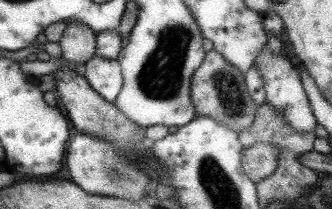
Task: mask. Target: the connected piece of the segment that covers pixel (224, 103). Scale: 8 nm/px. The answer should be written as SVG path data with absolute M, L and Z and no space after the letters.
M214 50L206 53L203 64L192 78L191 99L196 116L211 117L220 125L228 126L238 133L254 124L259 108L255 99L248 93L245 75L234 65L230 65L223 54Z

